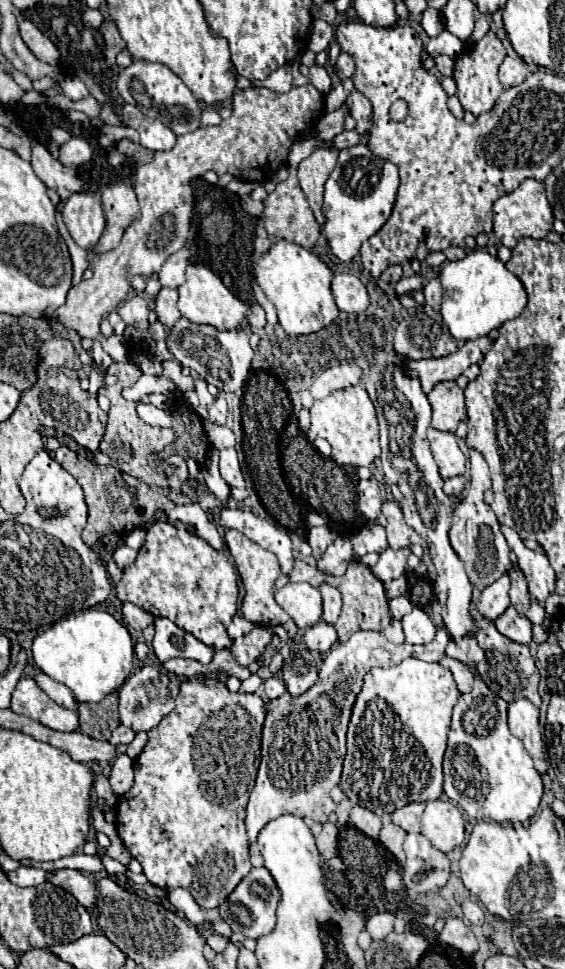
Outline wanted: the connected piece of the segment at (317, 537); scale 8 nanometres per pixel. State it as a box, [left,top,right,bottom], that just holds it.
[308,526,337,558]

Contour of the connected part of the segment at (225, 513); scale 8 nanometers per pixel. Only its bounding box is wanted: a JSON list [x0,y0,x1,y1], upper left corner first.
[218,506,294,576]

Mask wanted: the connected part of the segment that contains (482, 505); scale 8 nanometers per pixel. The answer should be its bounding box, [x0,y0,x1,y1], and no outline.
[450,450,512,590]

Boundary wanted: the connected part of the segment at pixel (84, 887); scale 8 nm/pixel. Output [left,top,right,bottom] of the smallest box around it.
[50,870,96,910]

